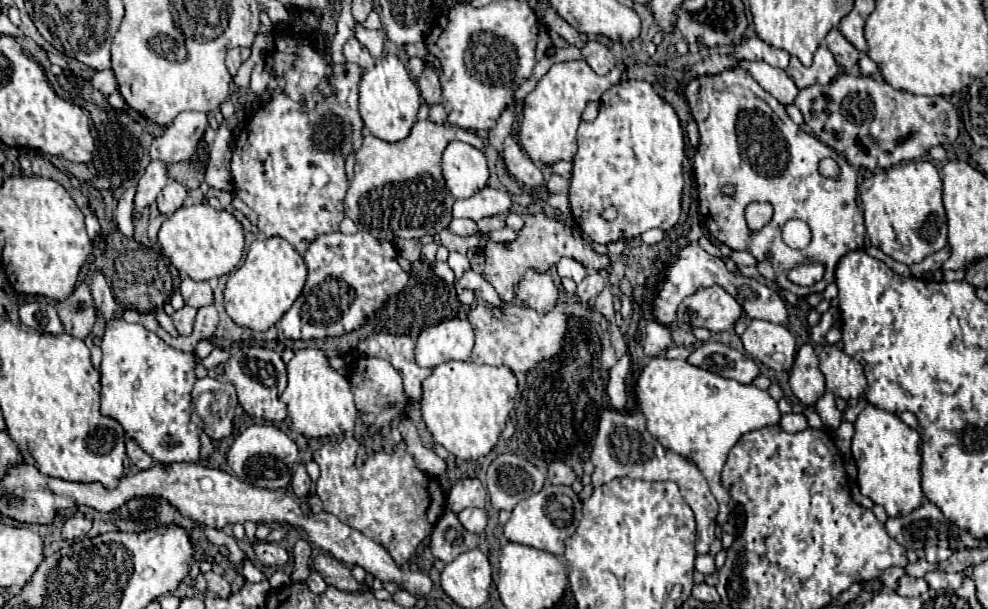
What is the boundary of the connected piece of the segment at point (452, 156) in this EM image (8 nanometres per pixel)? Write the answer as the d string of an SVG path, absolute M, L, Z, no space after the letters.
M452 141L442 155L442 175L456 199L468 199L488 185L488 165L480 149Z

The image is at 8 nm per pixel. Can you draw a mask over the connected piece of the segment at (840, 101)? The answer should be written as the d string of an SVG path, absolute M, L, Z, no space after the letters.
M840 75L834 83L800 89L794 105L802 111L804 121L814 131L814 135L822 139L822 143L844 155L846 161L854 167L876 169L876 167L892 167L902 161L916 161L934 145L954 143L960 133L958 111L944 97L922 97L906 91L896 91L886 81L874 77Z

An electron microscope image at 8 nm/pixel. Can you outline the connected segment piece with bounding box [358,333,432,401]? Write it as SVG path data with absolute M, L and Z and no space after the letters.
M378 333L368 337L358 345L358 351L368 357L380 357L392 363L392 367L402 375L404 391L410 399L420 399L422 381L432 373L432 369L424 369L414 361L414 341L406 335L390 335Z

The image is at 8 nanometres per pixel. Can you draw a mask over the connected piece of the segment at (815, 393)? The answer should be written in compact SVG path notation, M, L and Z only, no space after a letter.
M802 345L790 369L790 389L804 403L814 405L824 395L824 375L810 345Z

